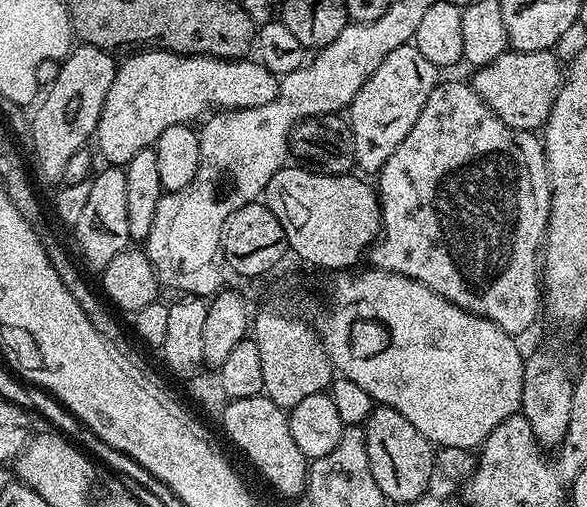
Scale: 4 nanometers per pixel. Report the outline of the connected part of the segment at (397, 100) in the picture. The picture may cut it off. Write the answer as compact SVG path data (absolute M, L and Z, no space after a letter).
M407 45L392 49L392 53L380 61L380 69L360 85L360 91L348 108L350 132L354 138L354 161L359 172L381 171L384 161L396 153L396 145L408 137L412 125L416 125L416 117L420 117L420 109L424 109L424 101L428 101L432 89L438 86L438 75L439 67L426 60L420 49Z

